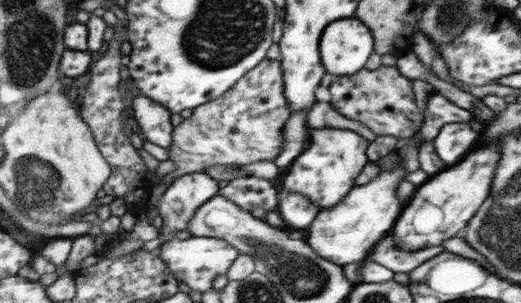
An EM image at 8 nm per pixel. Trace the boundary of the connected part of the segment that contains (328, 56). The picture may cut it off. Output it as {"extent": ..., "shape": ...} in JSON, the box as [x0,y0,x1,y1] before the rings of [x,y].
{"extent":[322,16,372,78],"shape":[[[354,16],[334,21],[330,28],[326,28],[326,36],[322,36],[322,64],[326,71],[336,78],[351,76],[365,69],[366,60],[372,55],[372,37],[369,27]]]}

